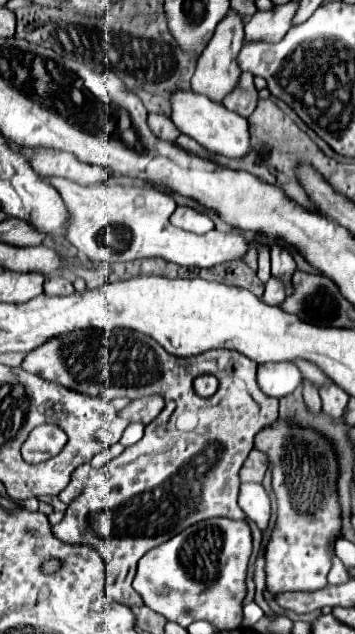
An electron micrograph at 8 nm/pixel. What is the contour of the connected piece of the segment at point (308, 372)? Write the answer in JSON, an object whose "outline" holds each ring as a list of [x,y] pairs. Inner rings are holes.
{"outline":[[[298,360],[296,362],[296,366],[300,368],[300,372],[302,372],[302,376],[304,378],[308,378],[312,384],[316,384],[316,386],[324,386],[324,384],[328,384],[330,380],[314,366],[314,364],[310,364],[310,362],[304,362],[304,360]]]}

